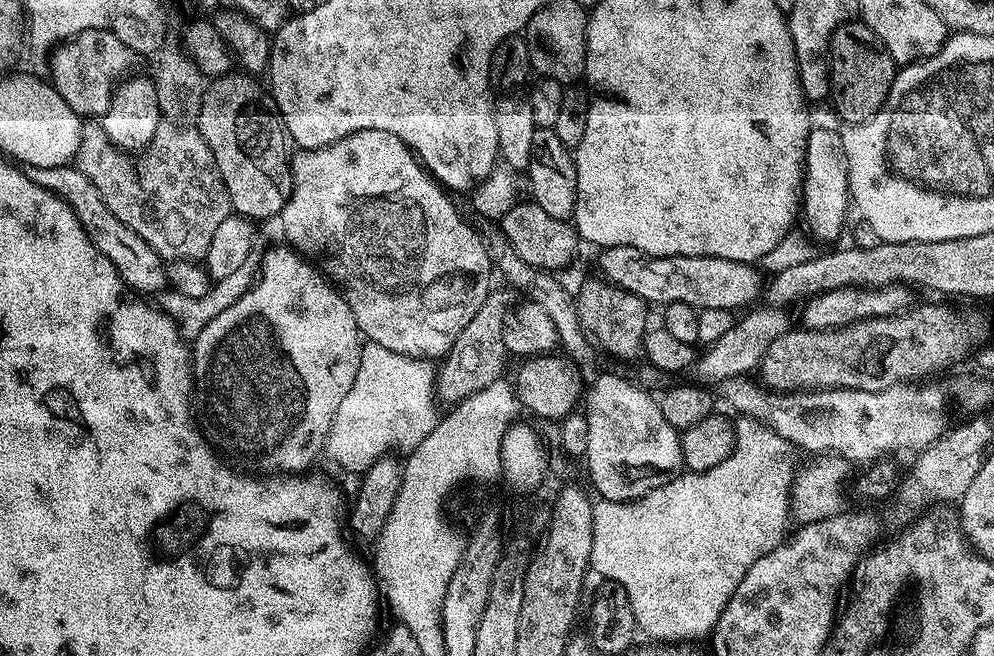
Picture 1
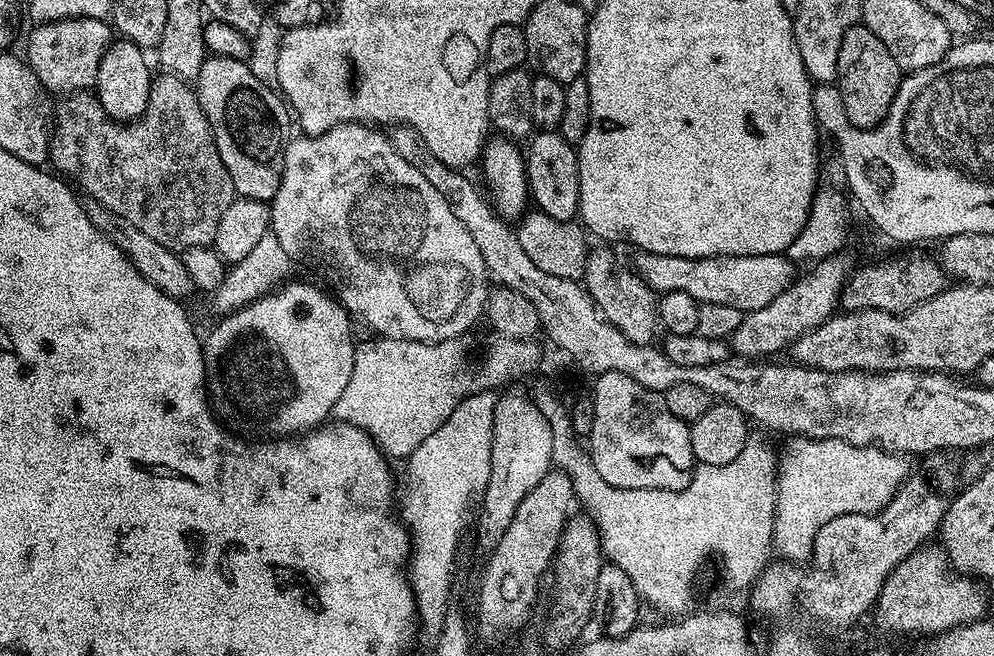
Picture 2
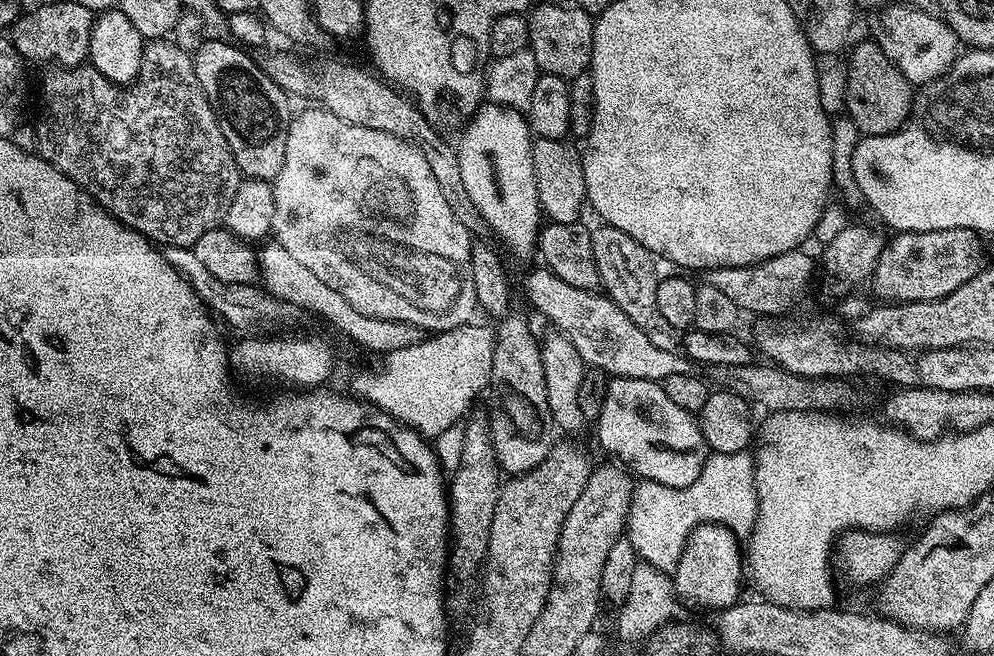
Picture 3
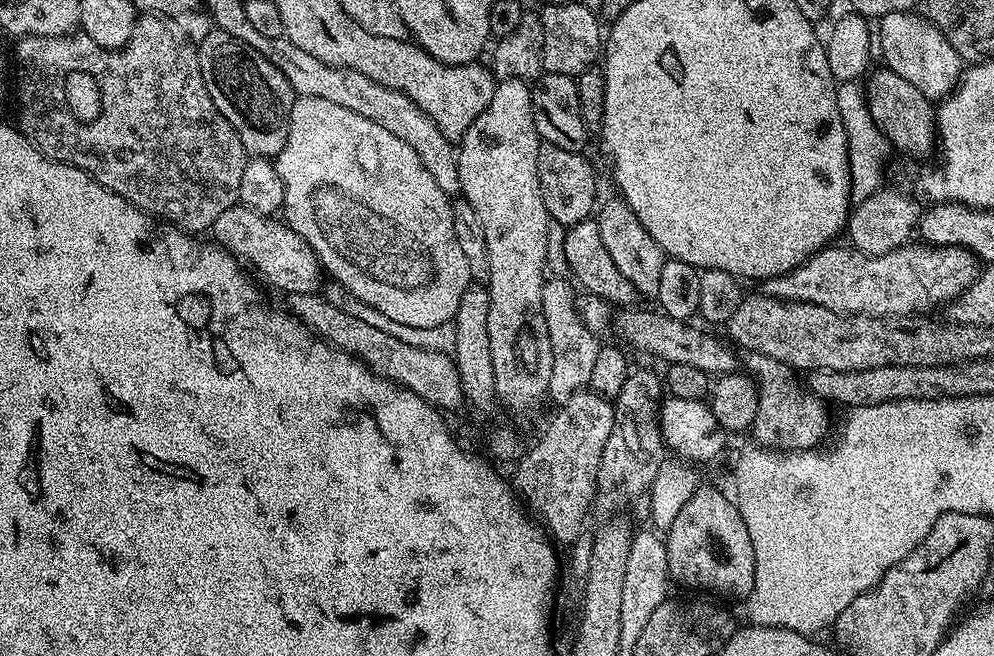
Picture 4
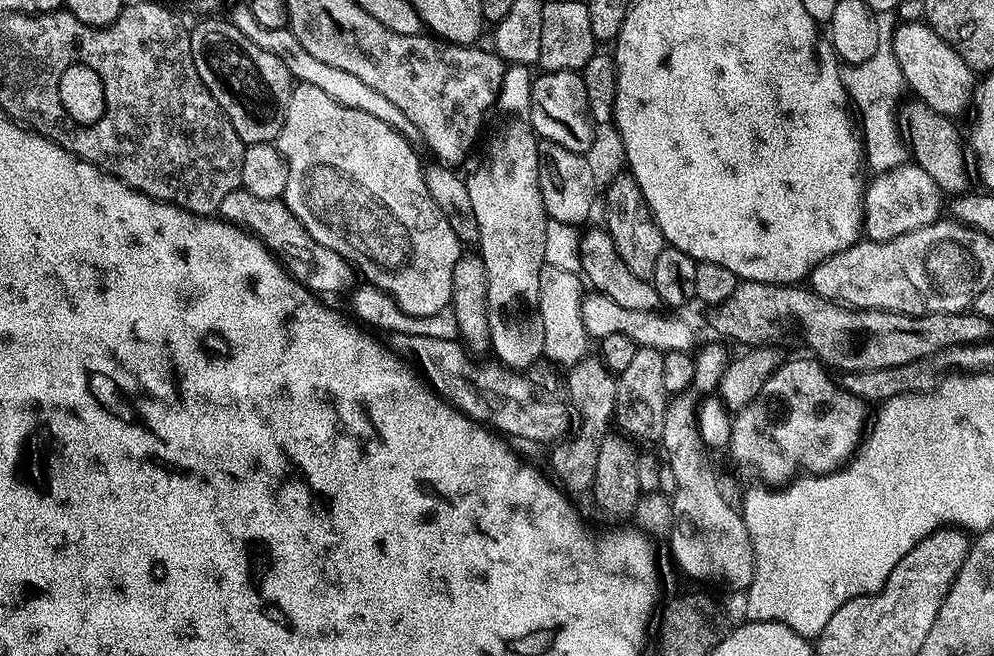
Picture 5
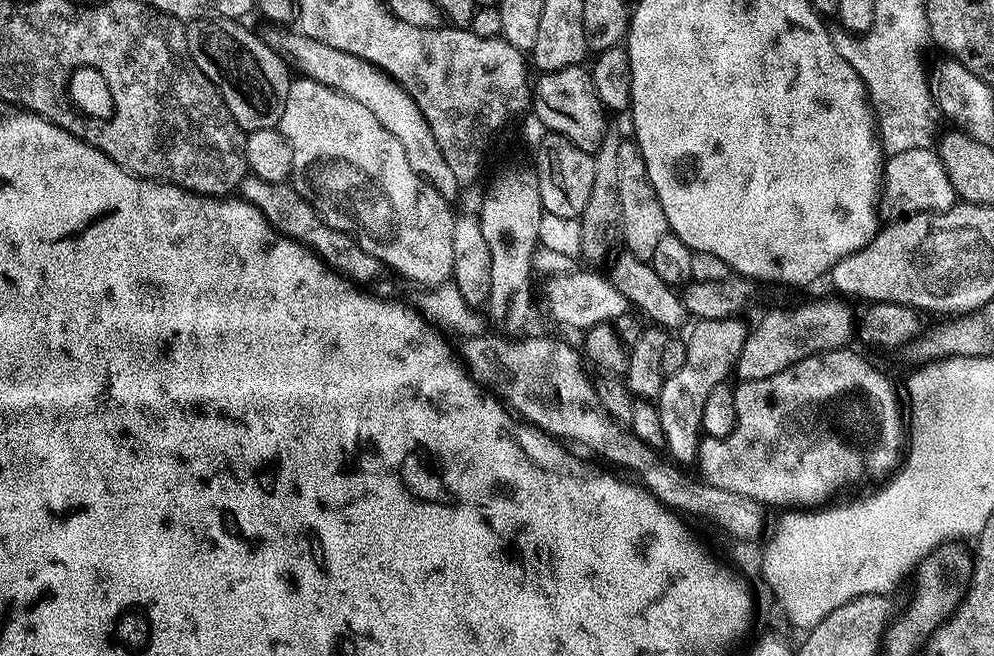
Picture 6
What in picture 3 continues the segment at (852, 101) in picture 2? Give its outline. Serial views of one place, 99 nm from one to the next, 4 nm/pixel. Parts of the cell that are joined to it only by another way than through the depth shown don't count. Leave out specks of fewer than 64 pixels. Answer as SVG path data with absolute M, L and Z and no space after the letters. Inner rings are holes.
M865 38L854 44L851 45L852 53L851 48L847 53L846 114L854 122L857 132L864 136L885 136L896 132L912 113L913 85L909 84L902 70L886 58L882 46L878 46L875 40Z

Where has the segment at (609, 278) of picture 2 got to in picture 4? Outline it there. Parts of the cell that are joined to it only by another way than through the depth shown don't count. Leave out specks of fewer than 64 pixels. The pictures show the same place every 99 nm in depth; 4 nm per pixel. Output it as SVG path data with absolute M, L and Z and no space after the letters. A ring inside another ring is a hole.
M623 198L615 199L608 200L605 204L603 201L599 205L598 215L595 217L598 231L602 236L602 244L610 254L611 261L614 262L619 274L630 282L635 295L640 298L642 296L654 298L658 294L658 281L662 275L666 254L660 249L658 242L654 242L654 238L650 238L650 234L646 234L642 222L638 222L638 218L630 210L628 203Z

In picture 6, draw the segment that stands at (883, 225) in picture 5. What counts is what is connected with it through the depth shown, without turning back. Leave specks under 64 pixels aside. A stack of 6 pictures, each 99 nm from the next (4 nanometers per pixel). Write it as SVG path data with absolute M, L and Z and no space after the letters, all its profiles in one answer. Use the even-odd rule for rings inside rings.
M932 148L902 150L902 154L894 154L885 159L881 193L882 212L885 217L900 218L913 212L948 212L957 202L956 191L954 186L950 186L950 178L940 161L939 151Z

